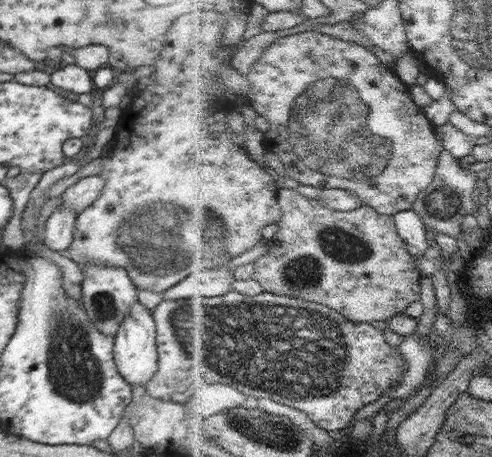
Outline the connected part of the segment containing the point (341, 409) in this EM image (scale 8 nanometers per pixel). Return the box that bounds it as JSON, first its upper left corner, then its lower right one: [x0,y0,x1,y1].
[147,288,409,432]

